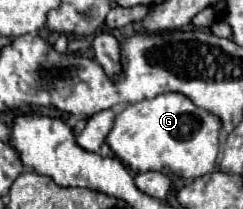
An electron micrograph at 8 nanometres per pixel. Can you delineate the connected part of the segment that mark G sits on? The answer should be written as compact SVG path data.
M163 93L127 105L127 109L117 115L105 143L133 171L159 171L165 175L195 179L215 171L219 135L221 119L217 115L193 105L193 101L181 93Z

